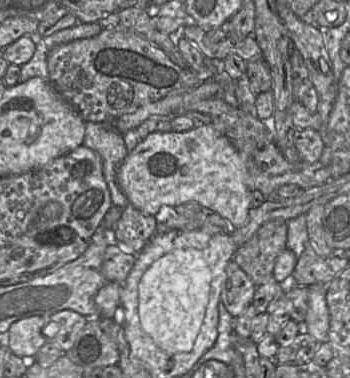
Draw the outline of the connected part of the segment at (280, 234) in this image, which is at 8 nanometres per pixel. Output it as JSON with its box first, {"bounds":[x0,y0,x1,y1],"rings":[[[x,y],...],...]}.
{"bounds":[234,219,288,287],"rings":[[[274,219],[261,226],[252,238],[237,249],[234,261],[256,287],[273,276],[275,262],[286,249],[288,222]]]}

